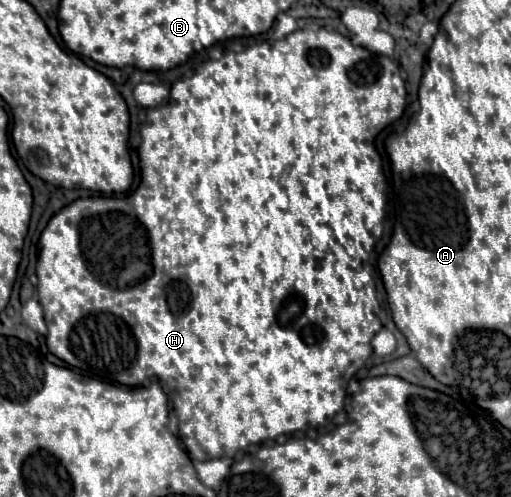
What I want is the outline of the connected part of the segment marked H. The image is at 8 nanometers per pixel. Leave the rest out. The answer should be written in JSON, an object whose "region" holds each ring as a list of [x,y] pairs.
{"region":[[[325,28],[319,30],[297,30],[289,34],[285,40],[275,40],[275,42],[259,42],[246,47],[243,52],[229,52],[221,60],[207,60],[203,62],[191,78],[179,80],[169,94],[169,102],[157,108],[147,110],[147,118],[141,126],[141,146],[139,146],[139,162],[141,162],[141,178],[143,184],[131,194],[123,198],[111,198],[111,196],[95,196],[95,198],[79,198],[65,206],[59,214],[55,214],[38,243],[38,261],[36,275],[38,278],[37,295],[41,300],[45,320],[47,320],[47,348],[51,354],[67,362],[69,366],[77,368],[81,374],[87,374],[87,378],[95,378],[101,382],[115,382],[123,386],[139,386],[145,378],[159,378],[169,390],[173,392],[173,404],[175,404],[175,414],[179,418],[179,436],[183,438],[187,452],[193,460],[213,460],[213,458],[223,458],[229,456],[233,458],[237,452],[247,450],[251,444],[259,444],[263,440],[275,440],[281,434],[293,434],[299,430],[307,428],[321,428],[327,426],[337,412],[341,412],[343,402],[345,402],[345,390],[349,380],[355,376],[355,372],[369,360],[373,354],[371,340],[373,336],[381,330],[381,320],[377,316],[379,304],[375,298],[375,280],[371,274],[369,266],[369,252],[373,250],[375,242],[383,234],[383,218],[385,218],[385,188],[387,180],[383,174],[383,160],[381,154],[375,148],[375,138],[381,130],[385,130],[389,124],[399,120],[403,116],[403,110],[407,106],[407,90],[405,90],[405,80],[401,78],[401,68],[395,64],[391,58],[373,54],[367,48],[353,46],[351,40],[339,32],[327,32]]]}

